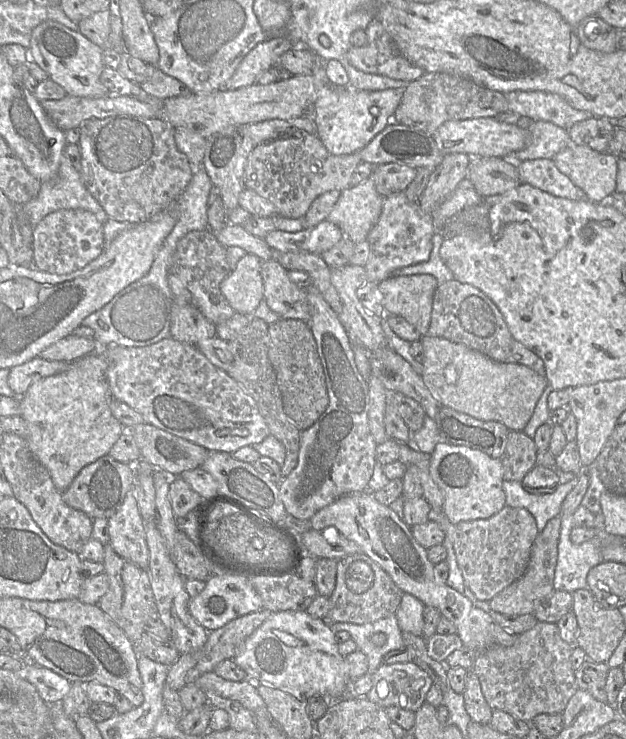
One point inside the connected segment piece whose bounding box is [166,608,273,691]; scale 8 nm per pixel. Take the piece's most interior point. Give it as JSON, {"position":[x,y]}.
{"position":[226,642]}

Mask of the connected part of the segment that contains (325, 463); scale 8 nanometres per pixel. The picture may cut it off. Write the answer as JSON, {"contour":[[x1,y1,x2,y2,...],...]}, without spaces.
{"contour":[[313,284,305,289,310,308,309,325,323,366,329,404,311,427,301,431,298,463,279,484,279,494,287,513,310,520,317,511,340,497,368,489,378,445,368,423,368,380,356,366,347,332,319,290]]}

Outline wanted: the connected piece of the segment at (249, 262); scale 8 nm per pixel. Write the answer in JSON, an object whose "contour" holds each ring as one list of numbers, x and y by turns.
{"contour":[[247,253,220,284,222,294,236,313,252,316,264,298,262,262,258,256]]}

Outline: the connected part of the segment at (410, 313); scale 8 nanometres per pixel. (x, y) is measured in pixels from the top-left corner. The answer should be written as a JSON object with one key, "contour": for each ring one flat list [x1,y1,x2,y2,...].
{"contour":[[429,274,391,276,379,283,386,315,403,317,422,337,427,335,438,283]]}

